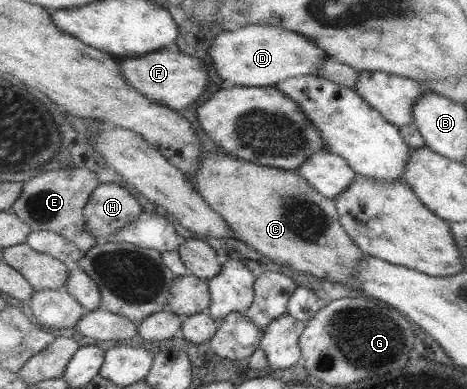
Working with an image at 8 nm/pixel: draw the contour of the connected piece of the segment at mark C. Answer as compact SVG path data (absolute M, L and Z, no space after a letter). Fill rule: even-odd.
M208 153L208 157L199 162L199 172L188 178L203 194L211 208L227 221L240 243L251 245L258 254L274 259L274 263L279 265L296 269L298 272L304 271L314 278L329 280L337 285L353 283L359 275L359 265L366 253L344 229L335 200L321 194L296 170L260 165L235 158L230 153Z

